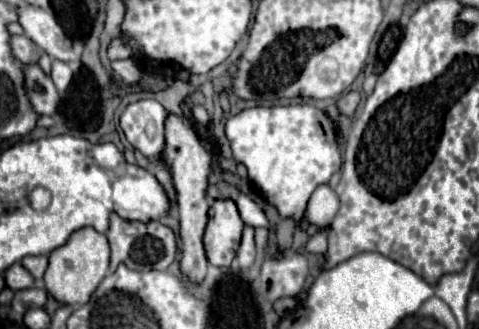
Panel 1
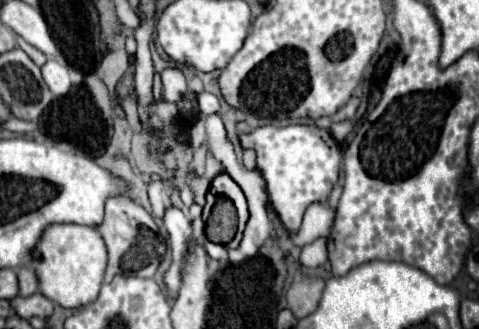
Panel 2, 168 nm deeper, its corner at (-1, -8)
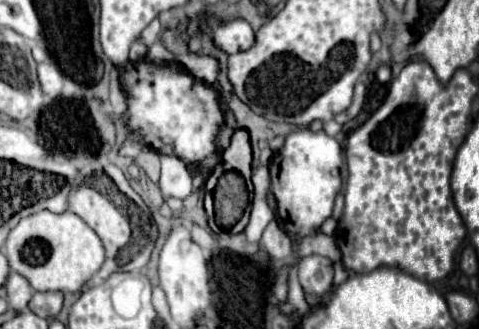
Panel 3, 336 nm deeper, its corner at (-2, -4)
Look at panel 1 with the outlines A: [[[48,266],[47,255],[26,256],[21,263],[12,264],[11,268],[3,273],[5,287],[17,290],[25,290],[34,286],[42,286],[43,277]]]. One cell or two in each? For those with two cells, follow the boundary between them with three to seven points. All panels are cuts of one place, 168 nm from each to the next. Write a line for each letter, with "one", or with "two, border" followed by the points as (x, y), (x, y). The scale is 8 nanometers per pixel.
A: two, border (21, 262), (21, 265), (31, 275), (36, 285)

